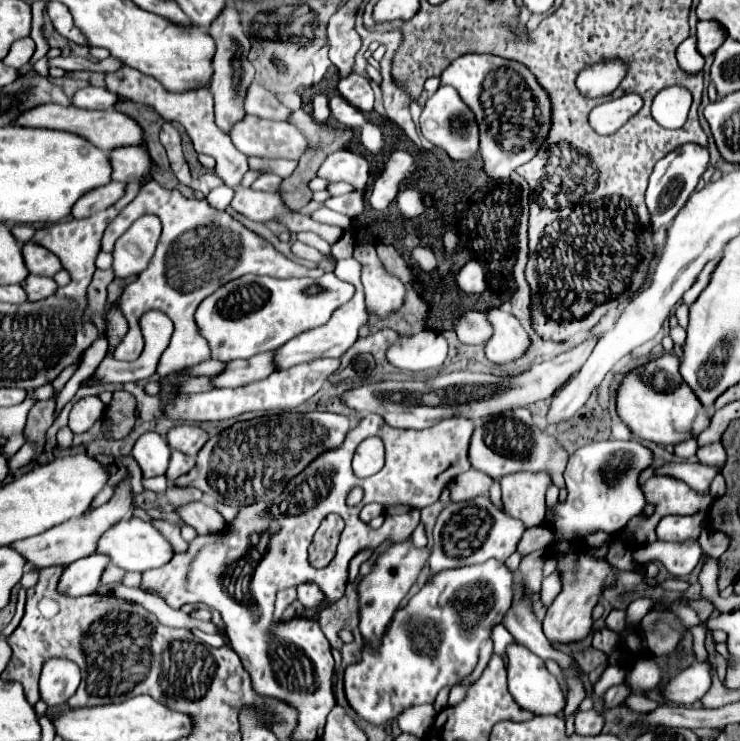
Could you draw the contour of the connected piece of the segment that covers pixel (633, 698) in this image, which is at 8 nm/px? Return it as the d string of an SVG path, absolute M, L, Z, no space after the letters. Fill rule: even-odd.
M632 693L626 700L626 706L631 710L640 712L641 714L649 713L667 703L659 703L649 699L641 694Z

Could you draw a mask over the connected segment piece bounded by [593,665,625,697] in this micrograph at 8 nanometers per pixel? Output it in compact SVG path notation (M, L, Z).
M609 665L609 667L605 667L605 671L597 679L597 683L593 685L593 693L597 697L601 697L609 687L613 687L617 683L623 683L623 681L625 681L625 669L617 667L617 665Z

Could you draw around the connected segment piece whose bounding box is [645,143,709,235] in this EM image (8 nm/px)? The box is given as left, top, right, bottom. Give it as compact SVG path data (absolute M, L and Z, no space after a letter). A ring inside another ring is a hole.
M687 143L677 147L675 151L671 151L669 155L665 155L653 169L651 177L649 177L649 187L645 193L645 205L649 209L649 217L651 217L651 233L659 233L659 229L667 227L675 213L679 213L679 209L685 205L687 197L695 191L701 175L705 173L709 165L709 153L705 147L699 147L695 143Z

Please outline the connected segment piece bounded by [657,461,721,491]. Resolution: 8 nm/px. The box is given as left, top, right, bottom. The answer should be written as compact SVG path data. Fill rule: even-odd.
M685 461L685 463L669 463L663 467L657 467L657 473L671 473L673 477L687 481L687 485L691 485L691 489L695 491L709 491L711 481L715 479L715 475L721 473L721 469Z

